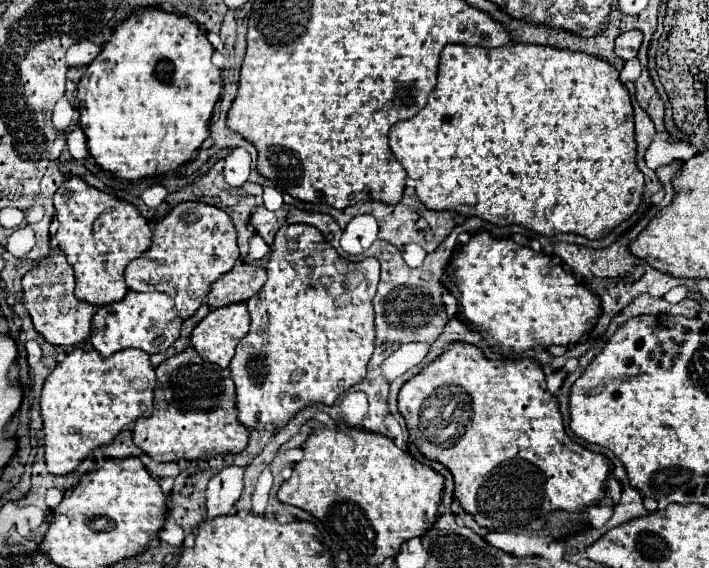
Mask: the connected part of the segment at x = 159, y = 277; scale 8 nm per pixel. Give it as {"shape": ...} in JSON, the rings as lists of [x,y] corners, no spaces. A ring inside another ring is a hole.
{"shape":[[[179,203],[155,225],[153,245],[125,269],[125,281],[131,291],[161,291],[175,301],[179,317],[191,317],[211,291],[211,285],[223,273],[231,271],[239,259],[235,227],[231,217],[203,203]]]}

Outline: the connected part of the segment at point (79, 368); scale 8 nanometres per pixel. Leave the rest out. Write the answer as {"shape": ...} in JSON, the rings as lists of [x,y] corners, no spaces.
{"shape":[[[75,349],[65,355],[53,373],[45,379],[41,395],[41,417],[45,431],[45,461],[47,471],[53,475],[69,475],[77,465],[89,457],[97,447],[109,445],[117,439],[123,429],[129,429],[139,417],[151,417],[153,413],[153,391],[155,391],[155,369],[149,365],[149,355],[141,349],[125,349],[109,359],[101,359],[95,351]]]}

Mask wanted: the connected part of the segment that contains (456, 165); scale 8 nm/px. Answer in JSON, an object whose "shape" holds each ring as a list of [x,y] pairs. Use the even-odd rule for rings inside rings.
{"shape":[[[507,43],[497,49],[485,47],[465,47],[465,45],[447,45],[441,53],[439,63],[439,79],[435,91],[429,95],[427,105],[413,119],[399,121],[399,125],[391,127],[389,145],[397,161],[405,167],[407,175],[415,179],[415,193],[427,209],[433,211],[463,211],[473,209],[473,217],[481,217],[497,227],[505,225],[523,225],[541,235],[553,237],[559,233],[577,233],[587,239],[603,239],[611,233],[619,223],[629,219],[643,201],[643,173],[635,165],[635,123],[633,123],[633,107],[631,97],[625,85],[619,81],[619,73],[613,65],[603,59],[591,57],[587,53],[573,53],[555,47],[543,45],[521,45]]]}

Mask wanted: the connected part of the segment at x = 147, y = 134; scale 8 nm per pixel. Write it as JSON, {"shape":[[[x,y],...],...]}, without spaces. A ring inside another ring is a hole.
{"shape":[[[145,9],[143,15],[125,19],[95,61],[87,65],[87,71],[77,85],[79,121],[95,163],[119,179],[141,181],[145,177],[175,171],[191,161],[209,137],[209,121],[223,87],[221,71],[211,63],[211,57],[211,43],[199,25],[187,17],[161,9]]]}

